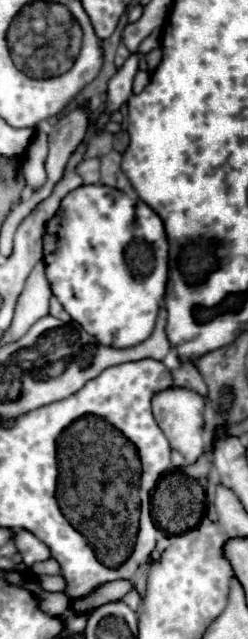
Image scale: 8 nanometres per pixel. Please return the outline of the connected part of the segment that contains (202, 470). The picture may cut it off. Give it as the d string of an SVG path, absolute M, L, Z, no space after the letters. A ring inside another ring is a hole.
M212 449L206 451L194 465L184 467L184 473L186 473L186 475L192 475L192 477L198 479L198 481L206 479L210 471L212 471Z

